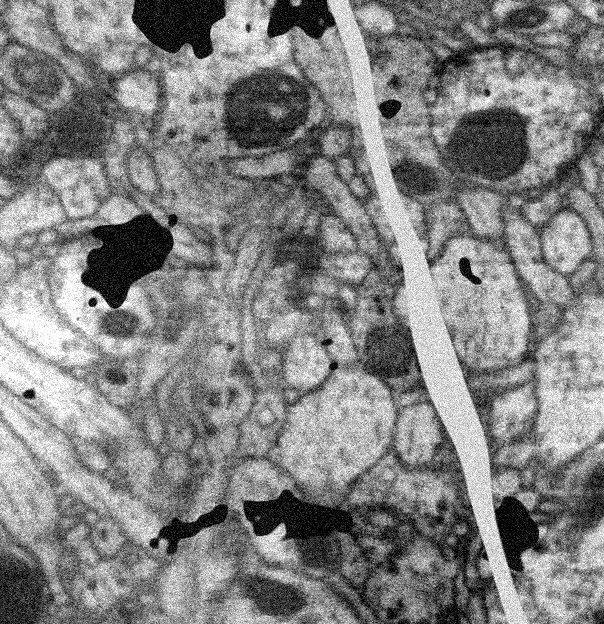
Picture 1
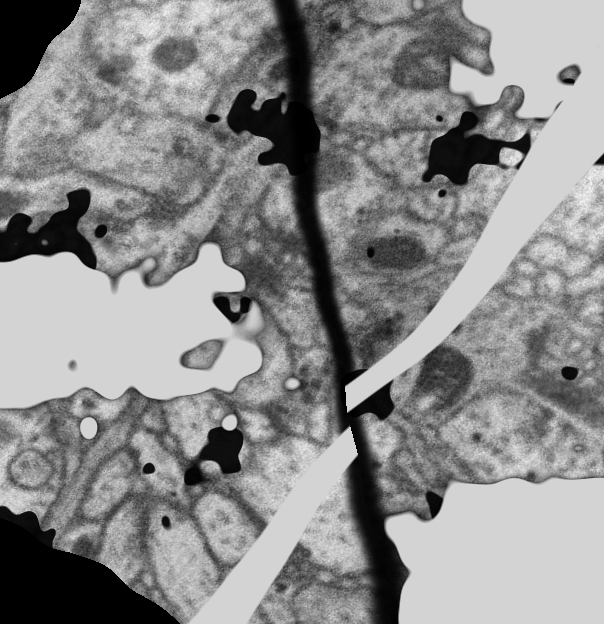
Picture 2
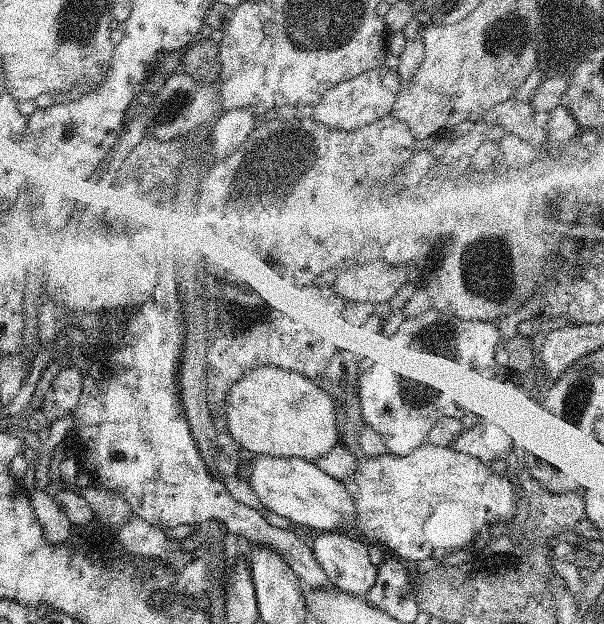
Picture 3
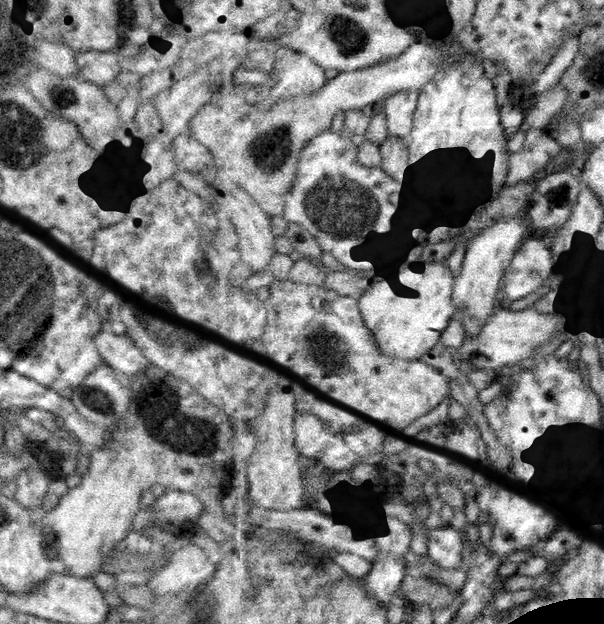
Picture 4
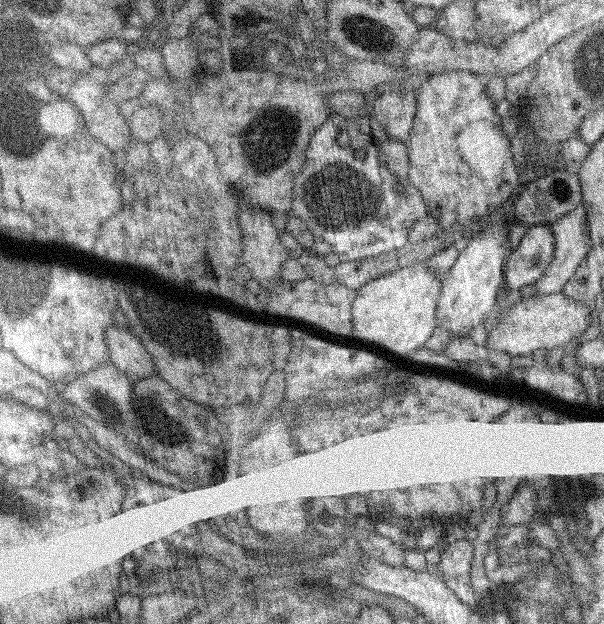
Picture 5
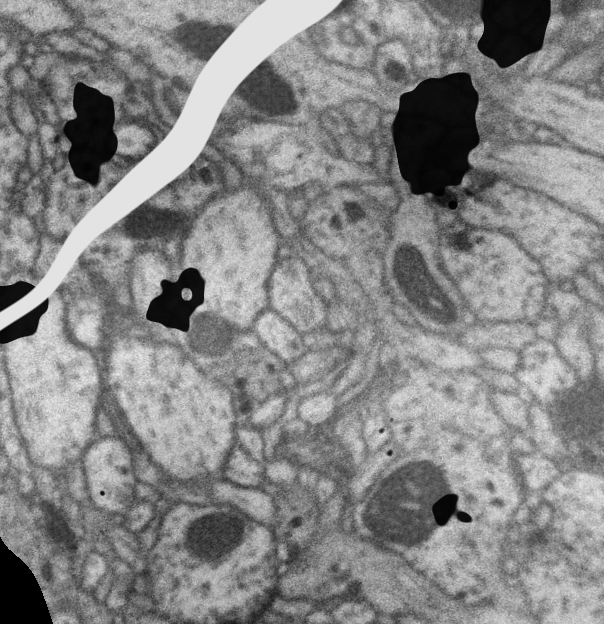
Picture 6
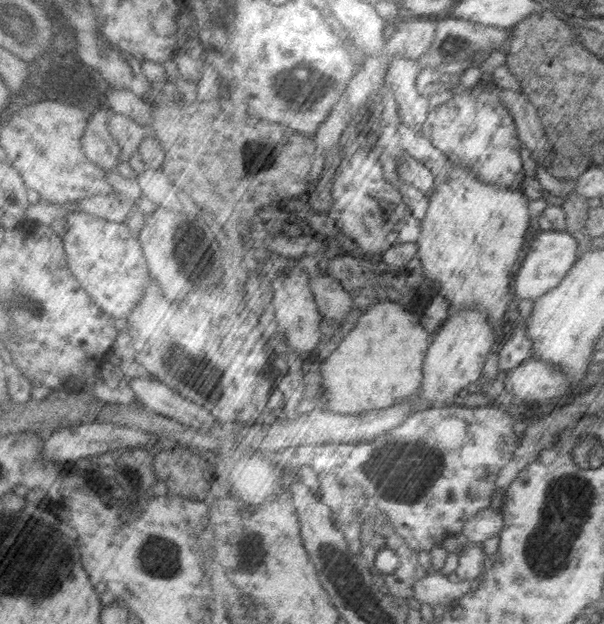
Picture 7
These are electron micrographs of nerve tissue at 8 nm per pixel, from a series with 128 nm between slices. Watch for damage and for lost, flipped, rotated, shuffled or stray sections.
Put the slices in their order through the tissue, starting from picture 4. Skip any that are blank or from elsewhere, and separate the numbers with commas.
4, 5, 3, 2, 7, 6, 1

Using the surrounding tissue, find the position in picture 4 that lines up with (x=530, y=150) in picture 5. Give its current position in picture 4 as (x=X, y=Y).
(x=532, y=160)

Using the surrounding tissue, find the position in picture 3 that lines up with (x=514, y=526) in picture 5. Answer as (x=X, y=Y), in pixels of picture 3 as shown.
(x=79, y=519)

